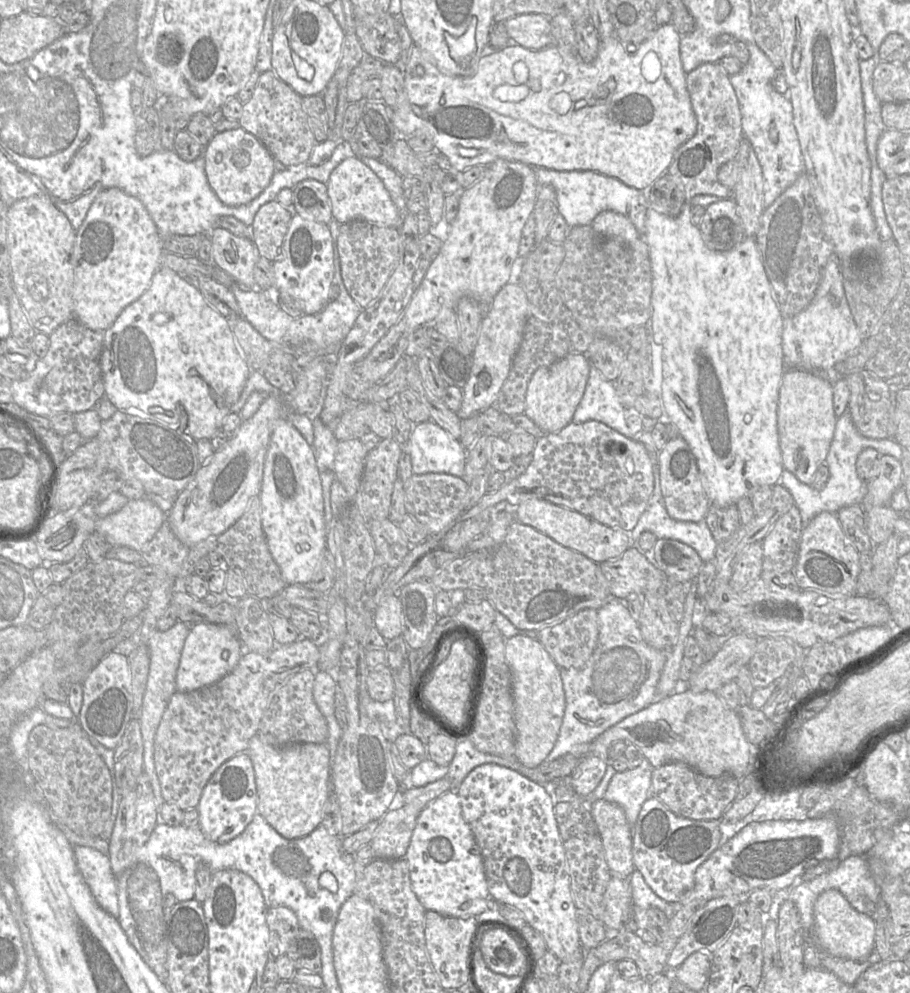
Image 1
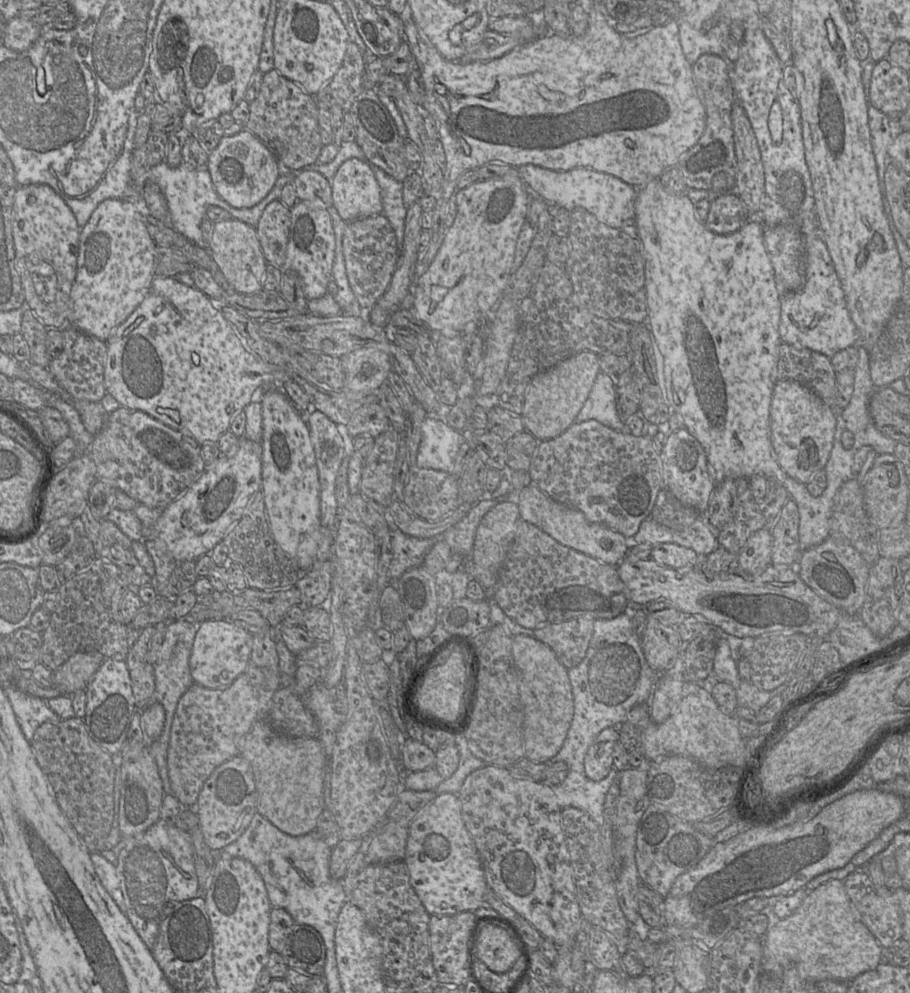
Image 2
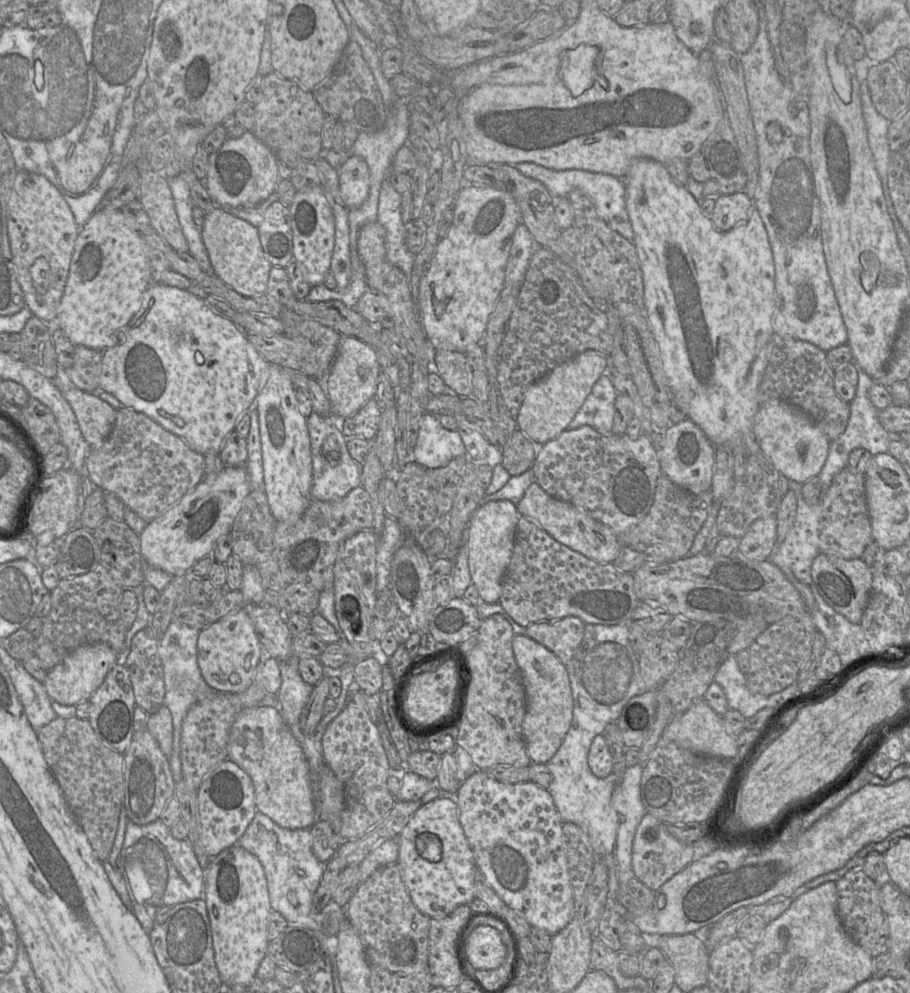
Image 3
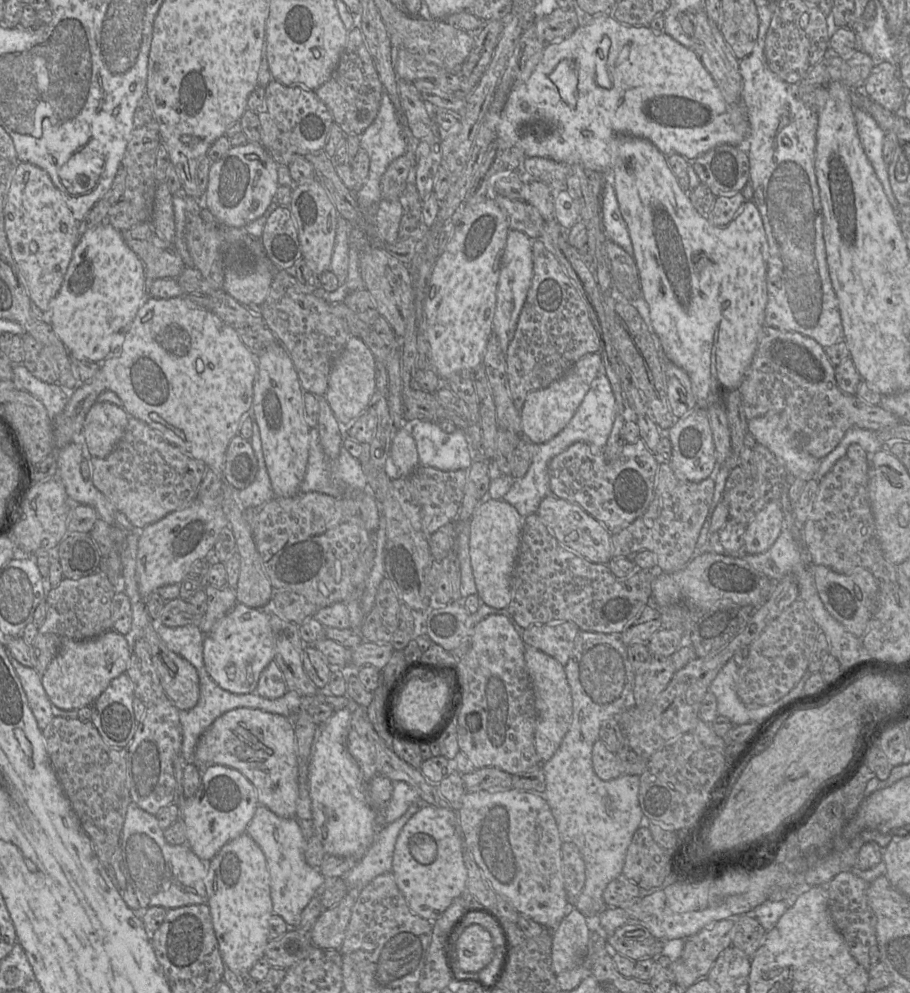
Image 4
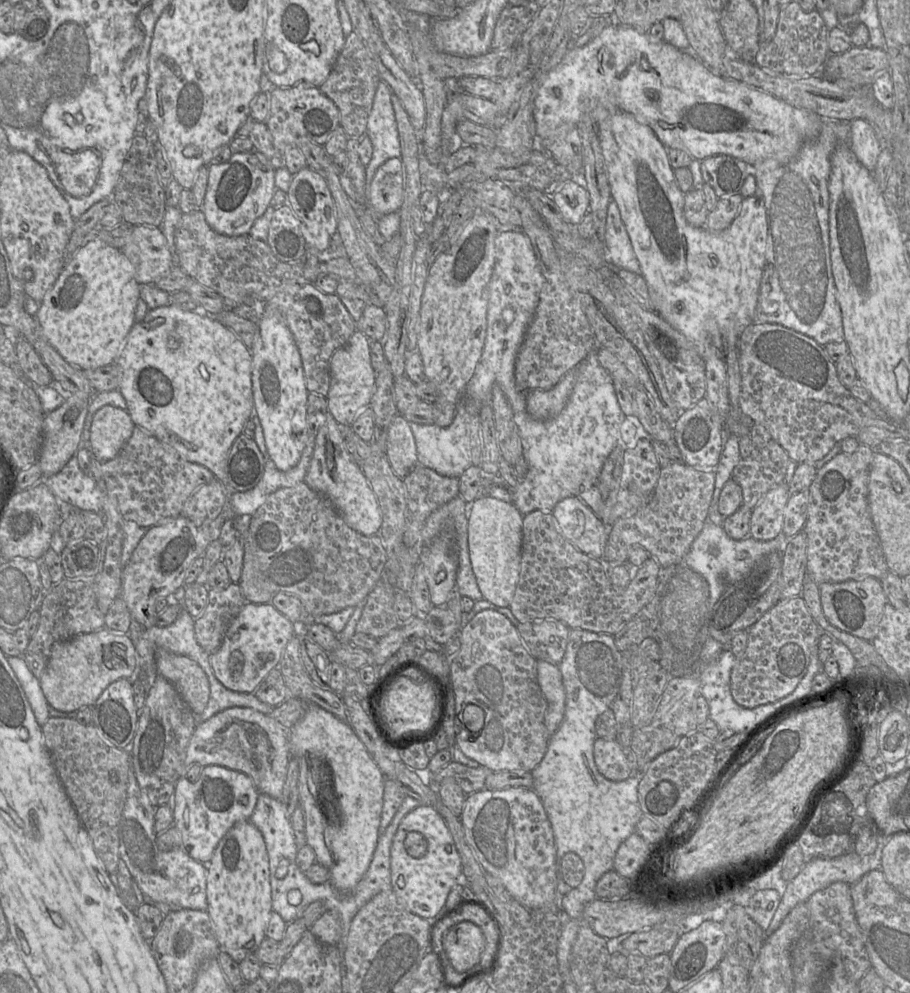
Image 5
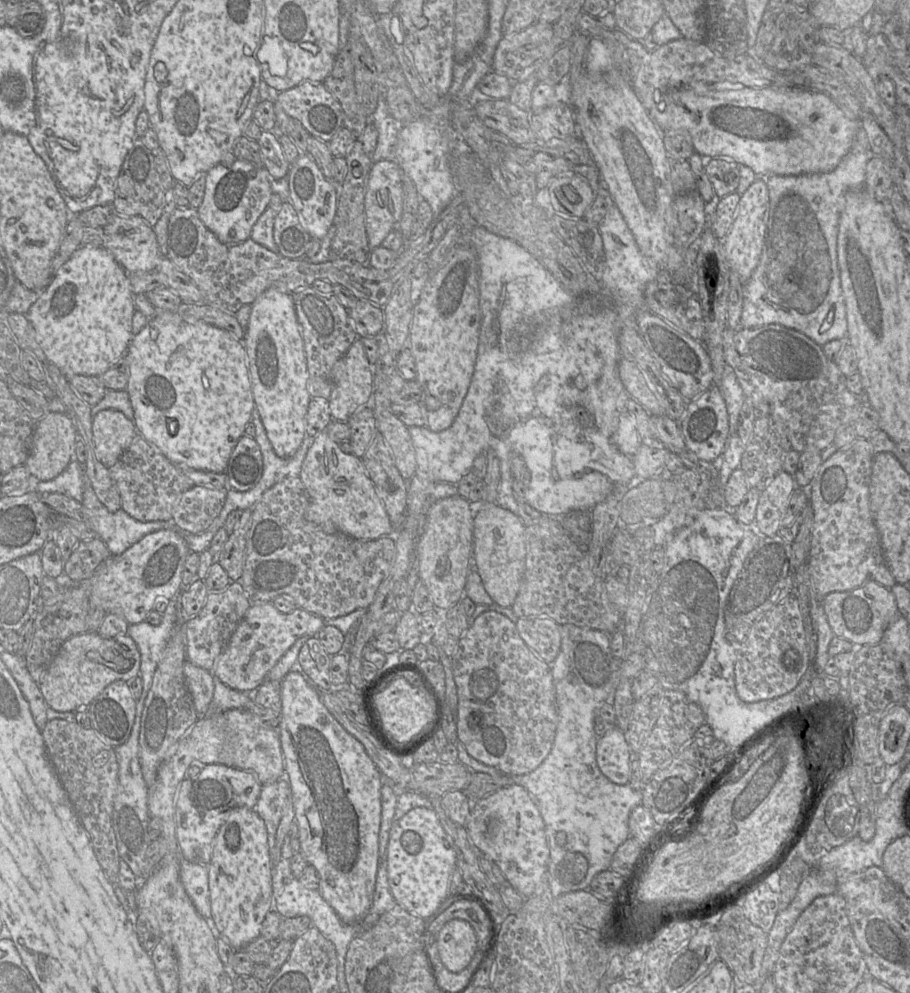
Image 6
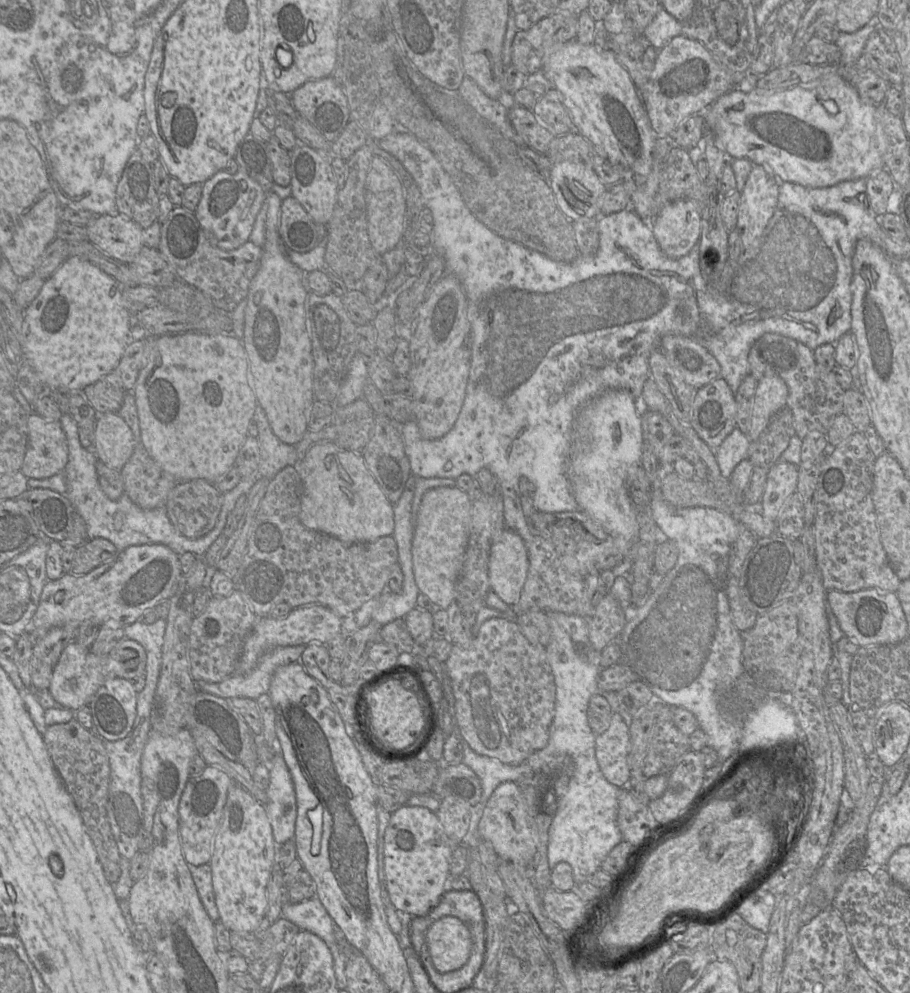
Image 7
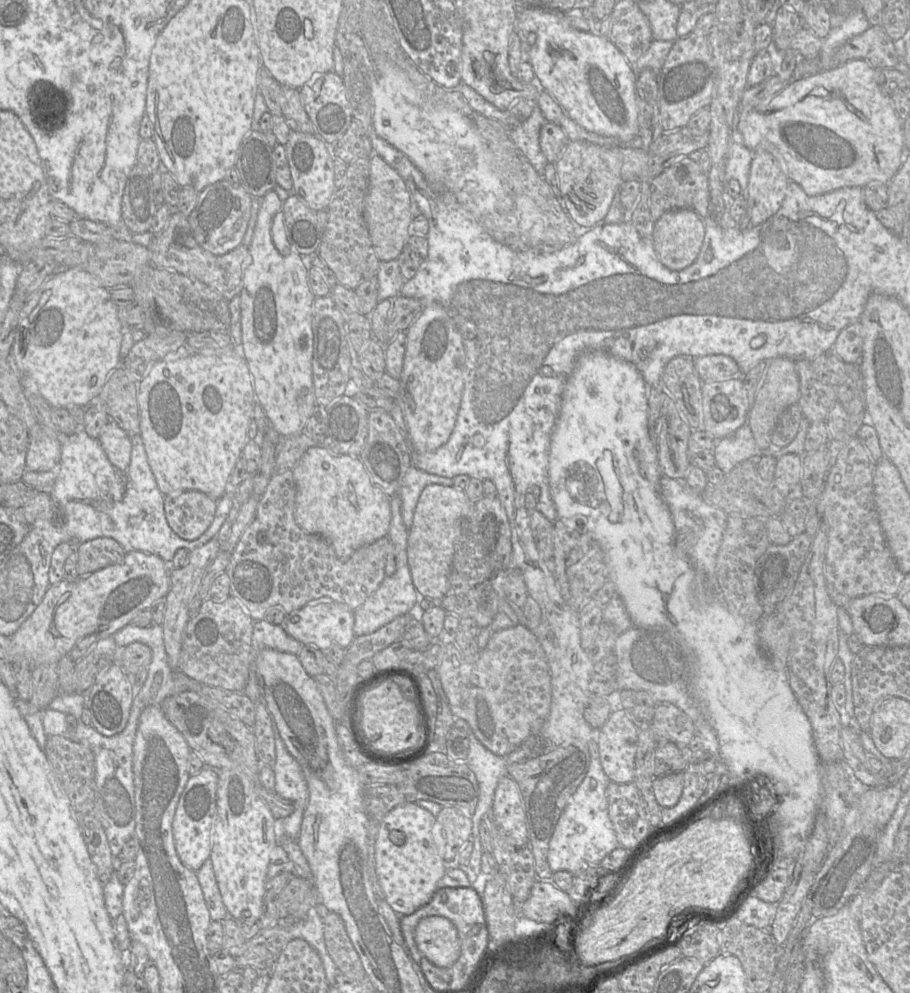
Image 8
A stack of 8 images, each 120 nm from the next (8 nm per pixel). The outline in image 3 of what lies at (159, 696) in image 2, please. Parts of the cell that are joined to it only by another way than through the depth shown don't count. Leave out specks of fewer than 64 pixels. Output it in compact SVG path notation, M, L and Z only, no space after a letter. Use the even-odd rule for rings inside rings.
M171 621L159 641L157 649L162 664L165 686L163 704L169 709L172 716L173 745L168 761L175 783L182 779L180 739L183 719L191 706L207 698L209 695L213 695L213 692L217 692L205 682L197 663L197 639L199 631L185 624Z

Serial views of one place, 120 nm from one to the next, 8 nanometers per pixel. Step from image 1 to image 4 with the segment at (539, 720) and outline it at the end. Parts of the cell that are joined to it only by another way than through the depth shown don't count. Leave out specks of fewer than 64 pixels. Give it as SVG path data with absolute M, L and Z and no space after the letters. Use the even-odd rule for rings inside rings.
M525 645L524 660L534 693L537 712L534 742L541 763L548 761L559 748L572 719L572 696L565 668L553 657Z

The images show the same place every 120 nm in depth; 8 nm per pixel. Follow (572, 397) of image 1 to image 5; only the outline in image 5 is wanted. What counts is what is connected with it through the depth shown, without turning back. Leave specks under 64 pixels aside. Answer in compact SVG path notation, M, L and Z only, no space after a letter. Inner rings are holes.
M573 369L550 389L526 392L526 410L530 417L538 421L557 417L568 404L576 381L577 369Z

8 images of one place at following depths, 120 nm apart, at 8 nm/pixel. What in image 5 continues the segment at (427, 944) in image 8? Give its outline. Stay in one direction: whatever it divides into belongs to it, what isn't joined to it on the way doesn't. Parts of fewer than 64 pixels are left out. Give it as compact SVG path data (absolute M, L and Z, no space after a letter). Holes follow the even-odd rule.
M470 921L458 922L450 927L441 941L443 958L447 957L459 973L473 969L482 959L485 940L482 930Z

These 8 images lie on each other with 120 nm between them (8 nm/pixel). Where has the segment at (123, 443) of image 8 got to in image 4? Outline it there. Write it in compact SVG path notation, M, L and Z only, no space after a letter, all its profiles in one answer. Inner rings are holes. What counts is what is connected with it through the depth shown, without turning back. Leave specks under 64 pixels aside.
M95 402L88 411L82 432L91 456L107 457L122 438L128 424L126 410L111 402Z

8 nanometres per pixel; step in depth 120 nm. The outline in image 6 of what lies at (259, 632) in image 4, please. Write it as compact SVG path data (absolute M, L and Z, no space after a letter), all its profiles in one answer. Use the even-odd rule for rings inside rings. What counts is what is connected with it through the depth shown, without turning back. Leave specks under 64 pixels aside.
M272 602L253 603L231 636L226 649L216 660L213 675L234 690L253 694L297 639L302 636L314 637L325 625L324 619L299 607L284 614Z

